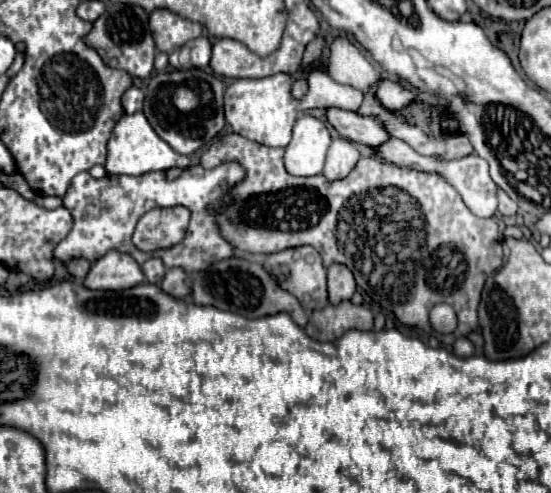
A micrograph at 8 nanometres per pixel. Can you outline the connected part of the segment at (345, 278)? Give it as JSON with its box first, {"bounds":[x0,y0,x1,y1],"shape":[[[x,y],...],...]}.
{"bounds":[327,264,355,304],"shape":[[[333,264],[327,268],[327,282],[329,282],[329,302],[331,304],[349,300],[355,294],[353,274],[343,264]]]}

